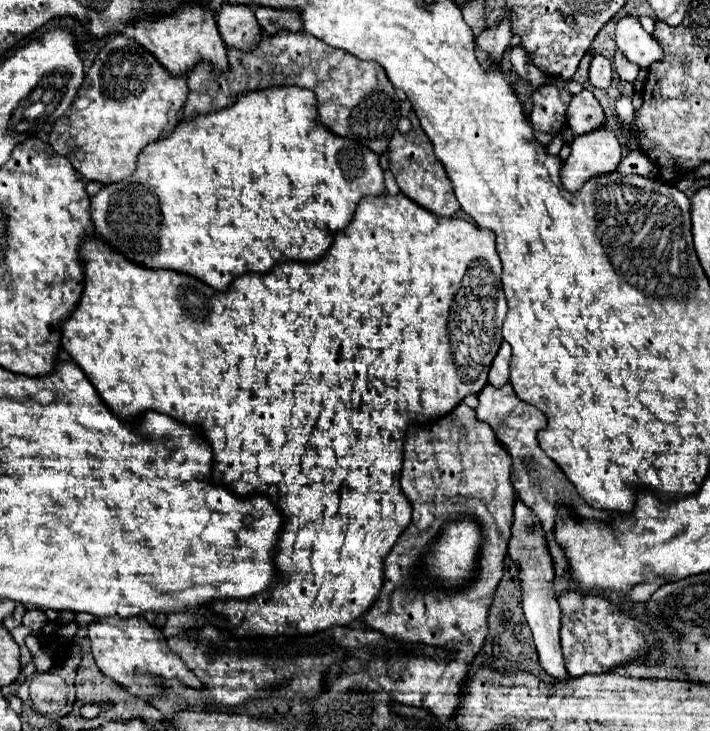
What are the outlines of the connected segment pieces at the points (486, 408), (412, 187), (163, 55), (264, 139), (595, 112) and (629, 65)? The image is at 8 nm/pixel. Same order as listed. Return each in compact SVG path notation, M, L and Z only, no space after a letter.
M488 384L478 394L478 400L480 400L480 406L476 410L476 416L482 422L490 424L490 428L496 434L496 440L512 456L512 474L510 474L512 486L514 486L516 494L522 498L522 502L528 508L532 508L536 512L536 516L540 518L544 532L546 532L546 538L548 538L548 548L550 548L550 554L552 554L552 560L554 560L556 576L564 576L564 568L568 568L568 564L564 564L564 552L554 540L554 528L556 528L556 520L558 520L556 508L558 506L570 506L570 508L574 508L574 516L592 518L592 520L600 520L600 522L606 522L606 524L612 522L614 516L610 516L610 512L606 512L606 510L594 510L592 506L588 506L584 502L584 498L580 498L580 494L574 490L570 480L564 476L564 472L558 468L558 464L542 452L542 448L538 446L538 440L536 440L536 434L538 434L538 430L542 430L546 426L546 418L538 408L522 402L514 394L510 384L502 386L502 388L494 388L494 386Z
M412 128L406 134L396 130L396 136L392 136L386 152L390 156L390 170L392 170L398 186L400 186L400 192L404 196L414 200L418 206L426 208L428 212L434 212L436 216L450 218L460 210L460 204L458 204L454 190L452 190L452 184L446 176L446 170L436 160L434 150L432 150L432 142L428 140L428 136L420 128Z
M184 4L176 14L172 16L162 16L158 20L140 20L134 24L134 40L152 52L168 72L174 76L184 76L190 72L198 62L212 62L216 72L226 72L228 70L228 56L226 56L226 44L220 38L214 12L208 6L198 6L198 4Z
M280 86L280 88L266 88L258 92L246 92L236 100L234 106L208 116L198 116L192 122L180 122L176 132L168 138L160 138L154 144L148 144L138 156L136 172L126 178L124 182L106 184L96 196L90 200L90 212L96 226L96 234L100 240L108 240L116 252L124 252L128 260L134 264L144 264L146 268L168 268L174 272L188 272L188 276L196 276L204 284L214 290L228 290L232 280L246 272L268 272L278 262L316 262L320 260L328 248L332 246L334 234L344 230L350 224L358 202L364 196L382 196L384 194L384 172L378 164L378 154L370 148L340 138L328 128L320 128L316 124L316 96L310 90L298 86Z
M582 90L572 98L566 112L566 122L572 128L574 136L580 136L606 126L606 116L594 94L590 90Z
M616 50L616 54L614 54L614 68L616 68L620 80L630 82L630 84L636 80L638 70L640 70L640 66L634 64L634 62L630 62L630 60L620 52L620 50Z

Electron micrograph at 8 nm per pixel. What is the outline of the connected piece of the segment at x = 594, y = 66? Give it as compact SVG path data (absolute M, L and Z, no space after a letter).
M594 56L590 64L590 84L596 88L608 88L610 80L612 80L610 60L604 56Z

